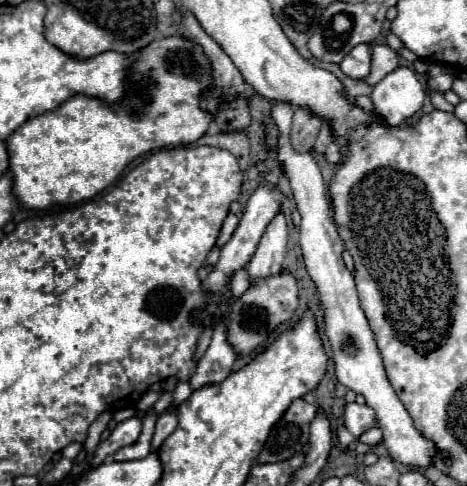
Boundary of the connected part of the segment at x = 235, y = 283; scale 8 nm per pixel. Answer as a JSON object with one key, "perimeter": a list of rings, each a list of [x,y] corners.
{"perimeter":[[[238,269],[234,273],[234,279],[232,279],[232,293],[234,293],[234,299],[240,297],[246,289],[248,289],[250,281],[248,281],[248,273],[244,273],[244,269]]]}

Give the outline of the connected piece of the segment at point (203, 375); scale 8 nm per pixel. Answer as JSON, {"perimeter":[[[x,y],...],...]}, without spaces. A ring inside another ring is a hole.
{"perimeter":[[[224,319],[212,333],[210,347],[206,349],[204,357],[198,361],[198,367],[188,381],[192,389],[202,389],[206,385],[222,383],[232,373],[236,353],[226,341],[226,321],[228,319]]]}

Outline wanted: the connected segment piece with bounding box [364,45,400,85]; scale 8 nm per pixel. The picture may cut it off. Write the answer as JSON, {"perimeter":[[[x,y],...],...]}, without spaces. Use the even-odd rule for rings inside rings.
{"perimeter":[[[374,45],[372,47],[372,71],[364,79],[364,83],[368,85],[380,83],[398,65],[400,65],[400,57],[396,51],[392,51],[388,45]]]}

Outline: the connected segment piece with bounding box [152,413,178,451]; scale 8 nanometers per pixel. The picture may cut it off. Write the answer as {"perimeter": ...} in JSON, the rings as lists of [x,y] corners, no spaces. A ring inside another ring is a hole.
{"perimeter":[[[162,413],[156,421],[156,431],[154,431],[154,437],[152,437],[152,451],[156,451],[162,441],[176,429],[178,421],[176,421],[176,413]]]}

